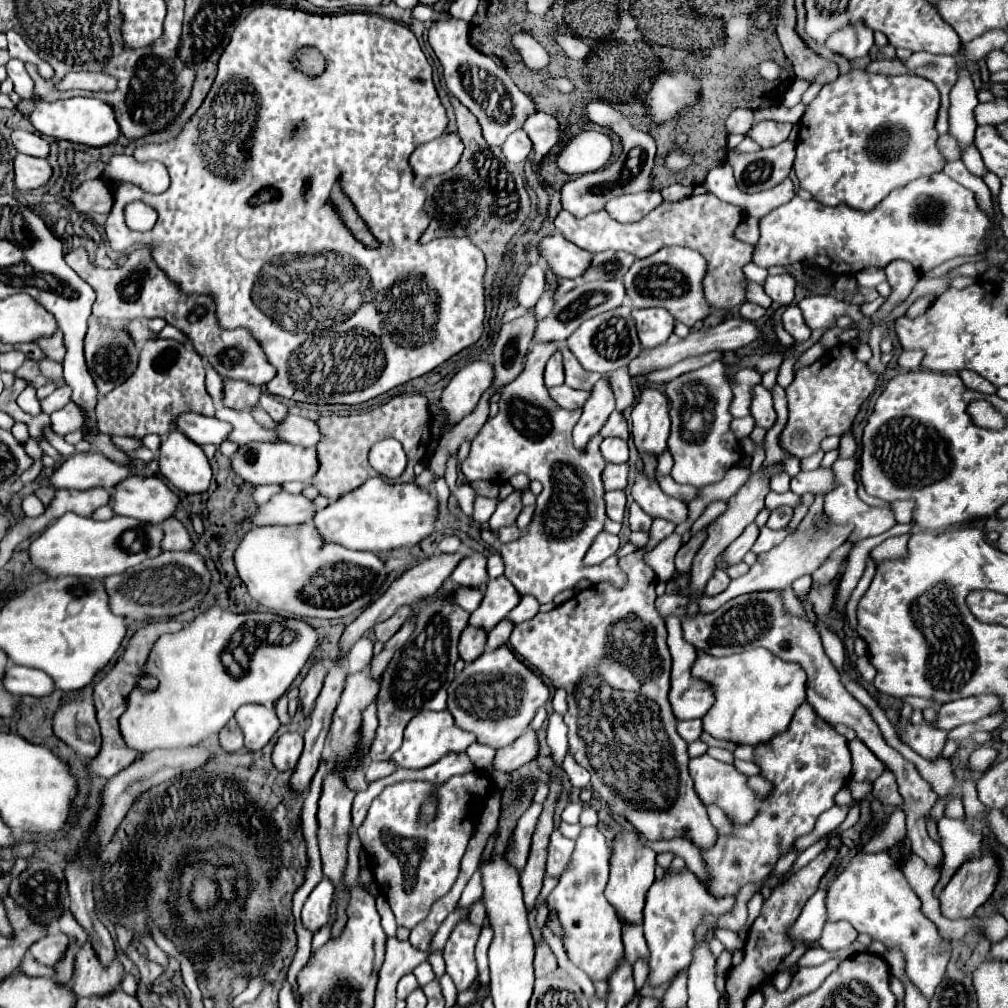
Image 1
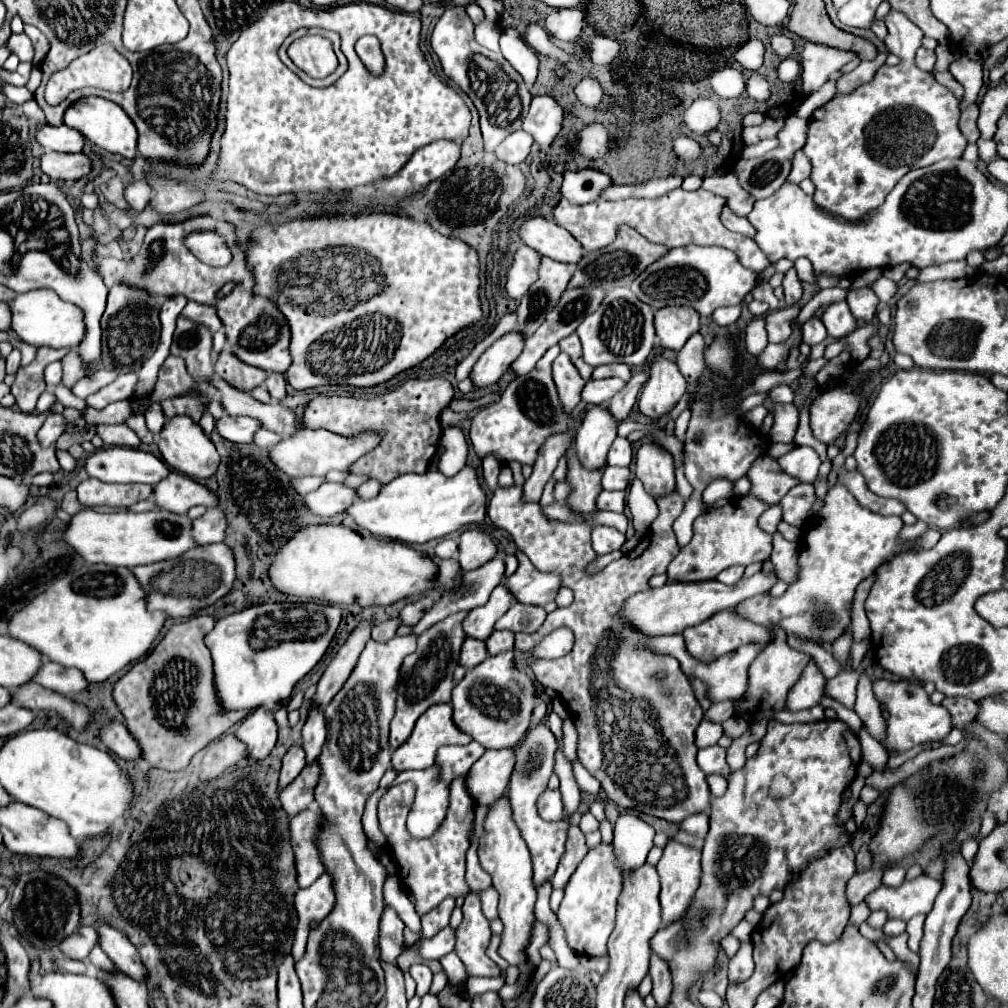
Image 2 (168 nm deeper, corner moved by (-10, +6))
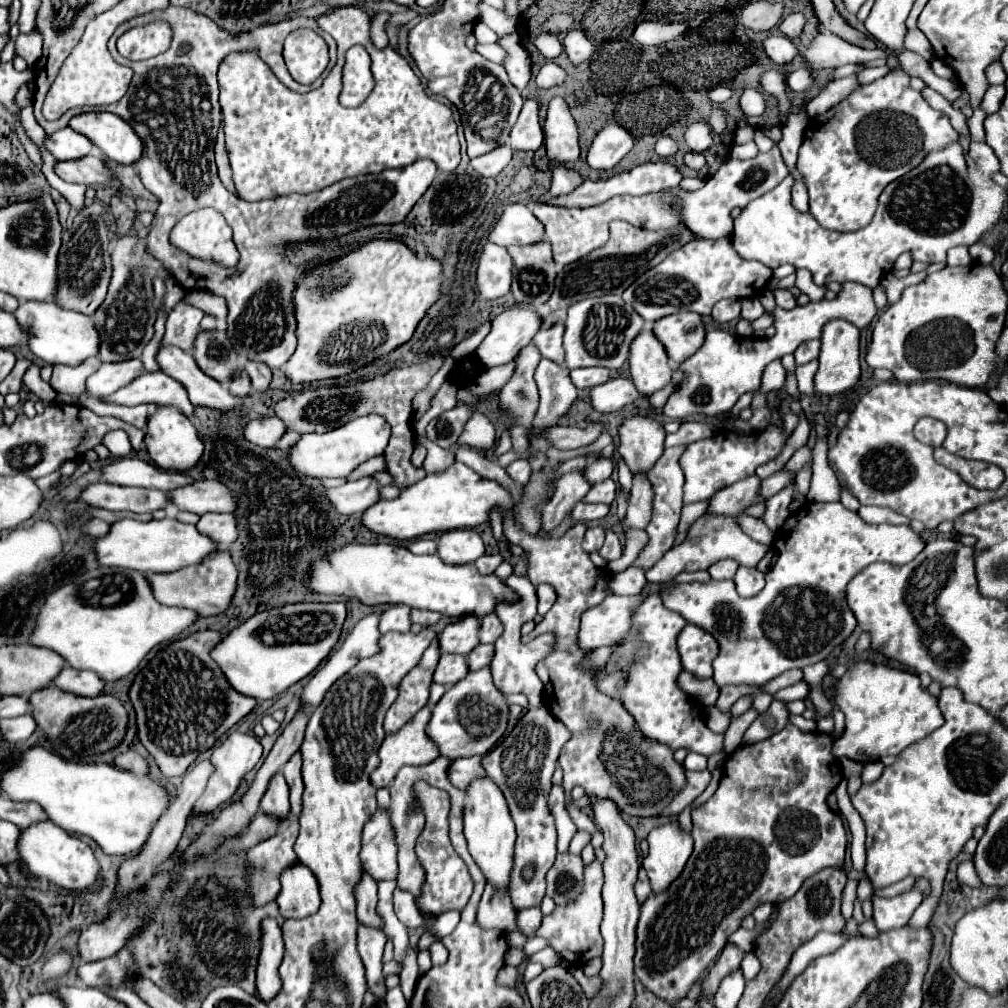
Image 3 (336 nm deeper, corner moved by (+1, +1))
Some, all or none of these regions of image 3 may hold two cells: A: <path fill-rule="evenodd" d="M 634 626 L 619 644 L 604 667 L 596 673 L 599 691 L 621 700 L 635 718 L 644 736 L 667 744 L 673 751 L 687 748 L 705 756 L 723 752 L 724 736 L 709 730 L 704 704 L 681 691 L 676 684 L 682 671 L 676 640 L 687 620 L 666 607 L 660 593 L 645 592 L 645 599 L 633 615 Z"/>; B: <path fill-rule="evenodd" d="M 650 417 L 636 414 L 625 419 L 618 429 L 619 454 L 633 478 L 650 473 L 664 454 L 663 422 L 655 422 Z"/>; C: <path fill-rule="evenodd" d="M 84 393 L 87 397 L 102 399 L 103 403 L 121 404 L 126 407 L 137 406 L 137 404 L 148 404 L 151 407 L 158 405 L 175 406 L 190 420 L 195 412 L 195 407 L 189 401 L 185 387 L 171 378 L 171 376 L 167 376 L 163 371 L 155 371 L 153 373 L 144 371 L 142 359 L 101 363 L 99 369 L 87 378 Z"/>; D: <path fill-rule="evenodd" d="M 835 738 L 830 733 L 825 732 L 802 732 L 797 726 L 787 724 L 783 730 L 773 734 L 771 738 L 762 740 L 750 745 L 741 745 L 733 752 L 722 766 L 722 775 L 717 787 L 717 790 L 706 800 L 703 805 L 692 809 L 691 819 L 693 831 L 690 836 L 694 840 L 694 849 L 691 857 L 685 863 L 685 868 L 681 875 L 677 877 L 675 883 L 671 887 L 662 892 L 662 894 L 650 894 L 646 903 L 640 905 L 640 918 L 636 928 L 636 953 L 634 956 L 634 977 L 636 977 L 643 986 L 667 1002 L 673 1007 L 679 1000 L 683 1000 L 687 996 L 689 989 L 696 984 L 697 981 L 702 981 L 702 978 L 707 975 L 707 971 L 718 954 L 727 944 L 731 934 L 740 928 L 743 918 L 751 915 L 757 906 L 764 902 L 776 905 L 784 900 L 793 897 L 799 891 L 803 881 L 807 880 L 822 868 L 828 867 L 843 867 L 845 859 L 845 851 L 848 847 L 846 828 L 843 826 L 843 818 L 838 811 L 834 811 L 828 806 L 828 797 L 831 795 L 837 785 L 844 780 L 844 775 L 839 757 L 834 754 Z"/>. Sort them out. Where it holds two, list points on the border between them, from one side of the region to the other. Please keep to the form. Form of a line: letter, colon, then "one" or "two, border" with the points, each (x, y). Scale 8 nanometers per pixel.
A: one
B: one
C: two, border (143, 370), (132, 380), (101, 398)
D: one

